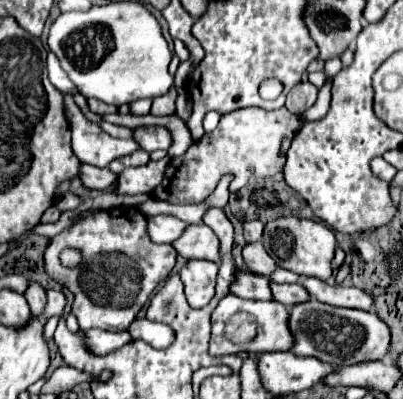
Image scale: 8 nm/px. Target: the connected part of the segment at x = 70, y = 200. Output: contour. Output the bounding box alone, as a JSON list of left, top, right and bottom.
[54,192,82,212]

